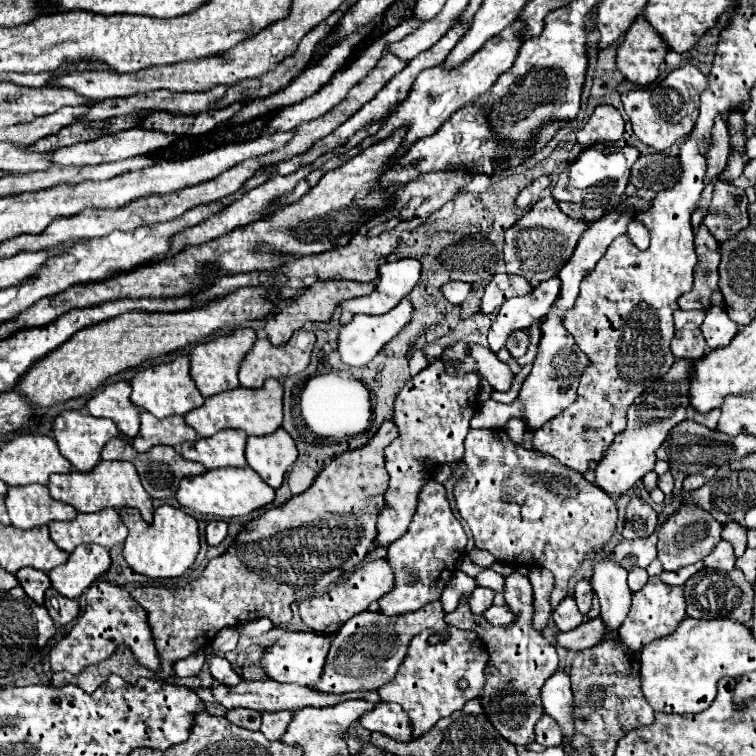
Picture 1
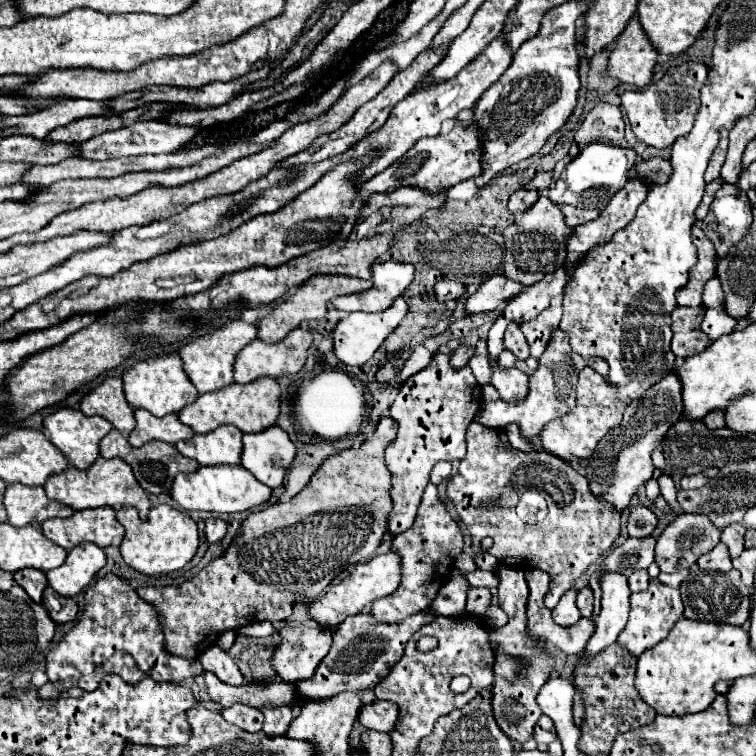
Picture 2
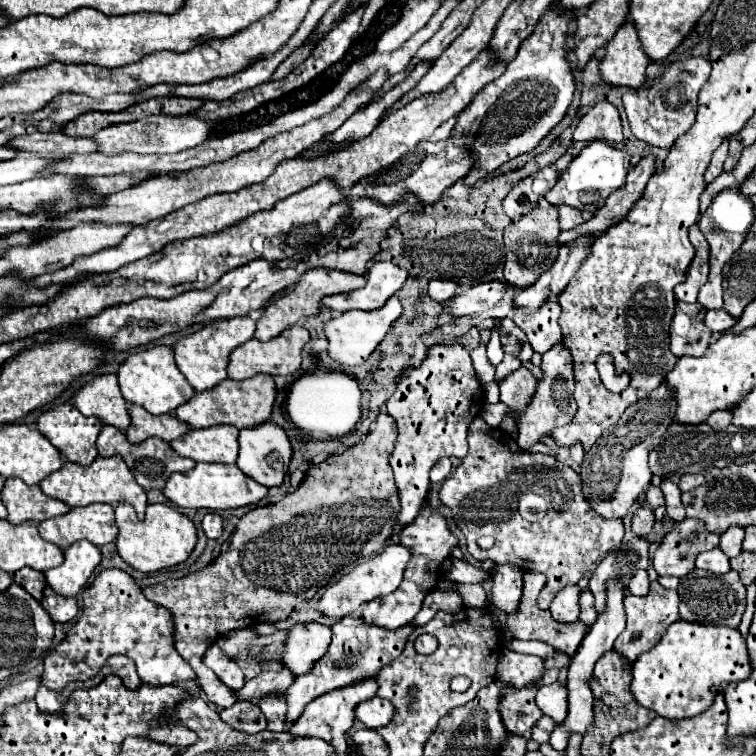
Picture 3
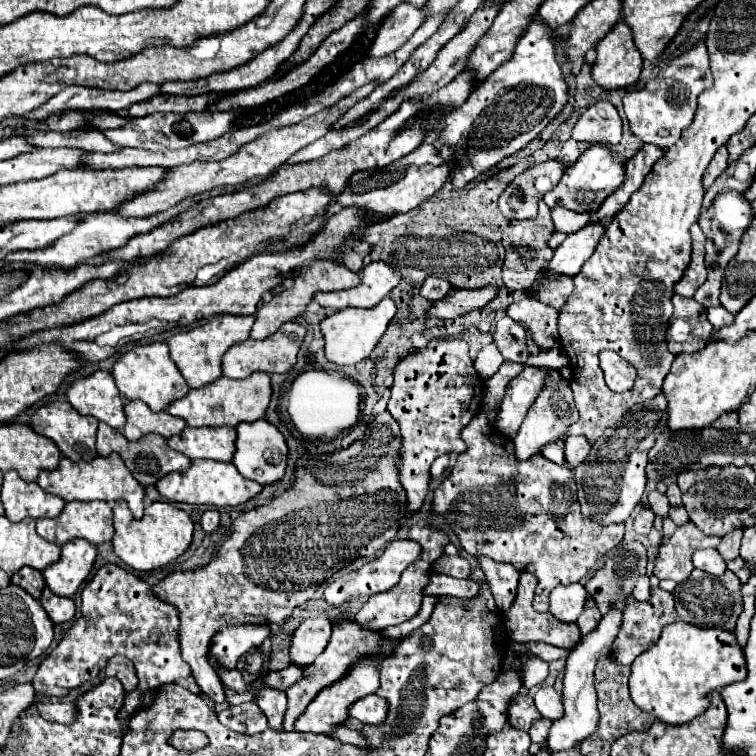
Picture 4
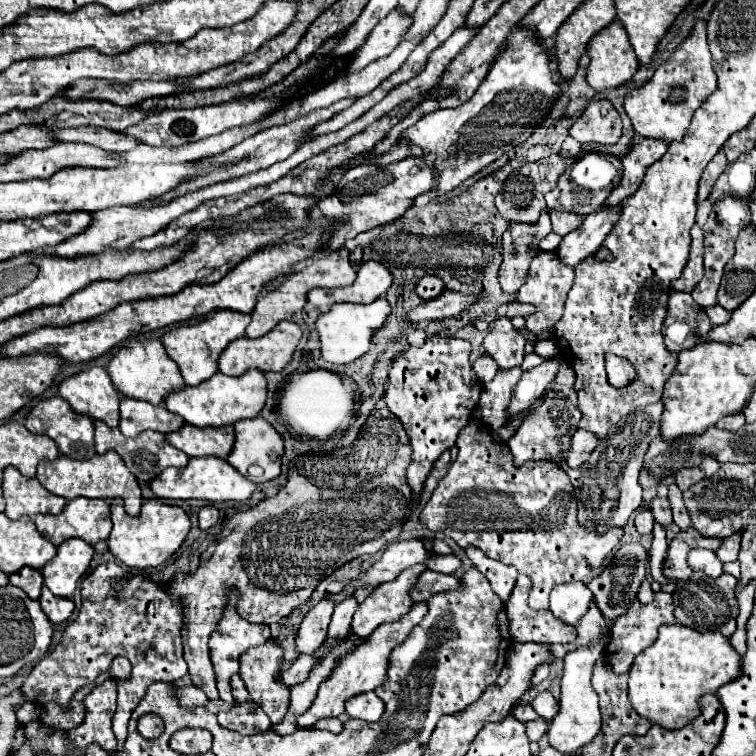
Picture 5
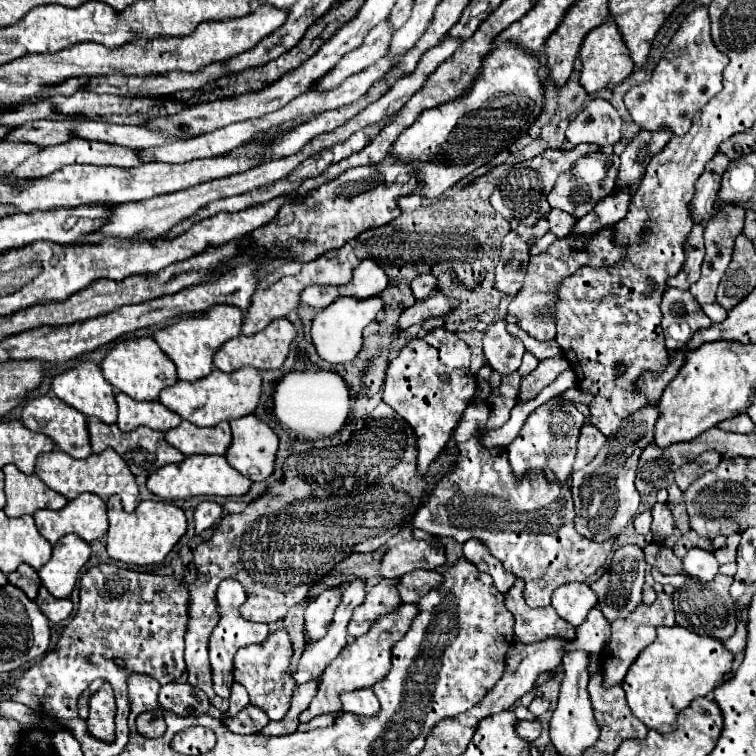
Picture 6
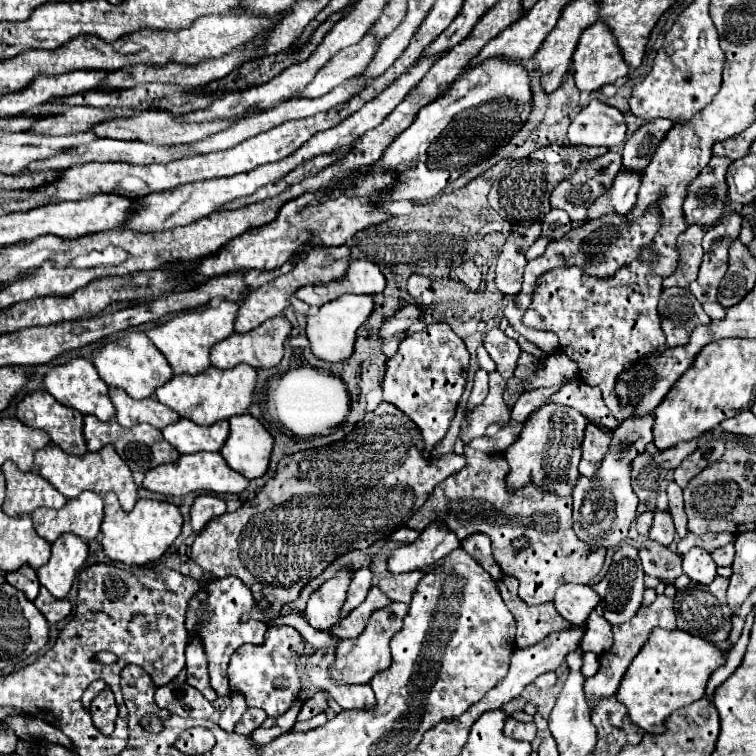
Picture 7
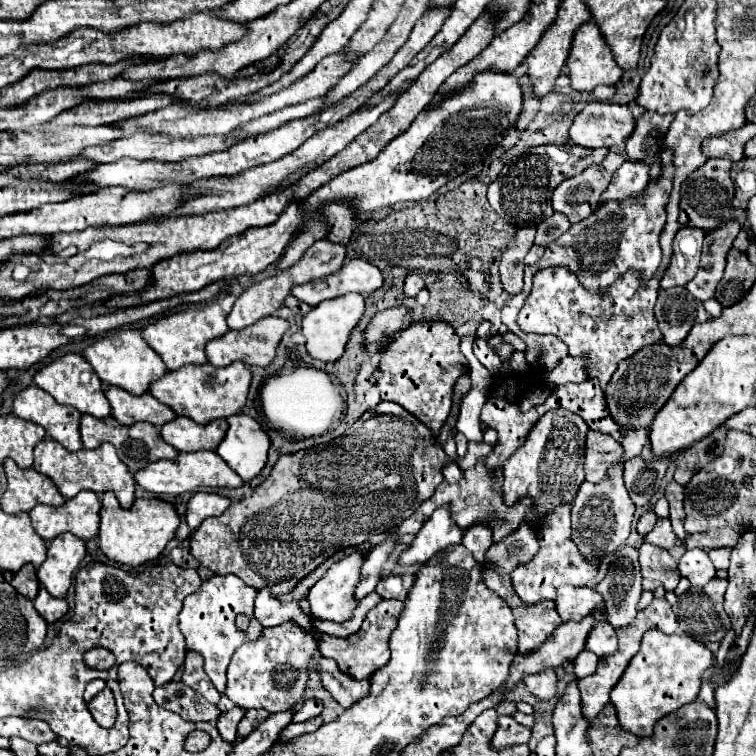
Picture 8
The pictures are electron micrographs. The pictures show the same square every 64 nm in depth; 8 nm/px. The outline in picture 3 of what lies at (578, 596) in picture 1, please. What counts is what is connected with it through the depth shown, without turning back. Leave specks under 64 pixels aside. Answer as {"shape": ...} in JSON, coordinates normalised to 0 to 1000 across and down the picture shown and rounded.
{"shape":[[[772,780],[770,786],[767,786],[767,820],[772,823],[772,825],[783,825],[783,823],[788,823],[788,807],[786,807],[786,788],[783,788],[783,783],[778,783],[778,780]]]}

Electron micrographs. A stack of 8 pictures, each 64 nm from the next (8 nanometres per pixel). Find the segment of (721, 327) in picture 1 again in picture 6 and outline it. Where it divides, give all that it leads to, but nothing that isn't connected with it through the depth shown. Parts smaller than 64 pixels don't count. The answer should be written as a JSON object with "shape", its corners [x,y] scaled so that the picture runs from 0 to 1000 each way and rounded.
{"shape":[[[944,399],[944,402],[931,402],[929,410],[939,418],[942,426],[955,426],[955,423],[963,418],[963,413],[960,413],[952,402],[947,402],[947,399]]]}

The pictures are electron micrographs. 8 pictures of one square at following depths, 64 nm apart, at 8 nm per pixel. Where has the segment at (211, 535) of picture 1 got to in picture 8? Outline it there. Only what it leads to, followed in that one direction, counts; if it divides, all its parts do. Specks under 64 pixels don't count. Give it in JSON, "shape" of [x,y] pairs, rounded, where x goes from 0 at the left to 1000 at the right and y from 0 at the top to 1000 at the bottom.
{"shape":[[[262,651],[251,659],[249,675],[246,675],[246,690],[254,701],[259,701],[267,688],[275,683],[291,683],[304,669],[304,661],[280,651]]]}

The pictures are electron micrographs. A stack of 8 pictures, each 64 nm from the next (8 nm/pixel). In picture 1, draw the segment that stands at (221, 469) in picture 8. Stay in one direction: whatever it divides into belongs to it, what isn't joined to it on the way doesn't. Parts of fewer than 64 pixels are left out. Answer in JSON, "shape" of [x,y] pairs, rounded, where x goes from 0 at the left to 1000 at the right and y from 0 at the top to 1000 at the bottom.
{"shape":[[[331,616],[323,619],[294,619],[294,622],[278,622],[265,630],[249,630],[238,638],[238,646],[233,651],[233,661],[241,672],[251,677],[265,680],[283,680],[291,685],[317,685],[325,683],[362,661],[362,648],[347,638],[339,624],[333,624]]]}

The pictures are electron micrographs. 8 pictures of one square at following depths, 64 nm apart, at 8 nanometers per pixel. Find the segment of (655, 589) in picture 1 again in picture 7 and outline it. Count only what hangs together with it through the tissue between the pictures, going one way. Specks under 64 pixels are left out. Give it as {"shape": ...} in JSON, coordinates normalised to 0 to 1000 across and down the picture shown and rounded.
{"shape":[[[873,786],[860,802],[849,802],[847,810],[841,810],[841,815],[836,815],[836,820],[831,820],[831,823],[825,823],[825,825],[810,828],[812,852],[810,852],[807,860],[802,860],[799,865],[791,868],[794,884],[791,884],[788,894],[778,897],[775,905],[772,905],[772,915],[775,915],[778,929],[780,929],[783,934],[788,934],[788,926],[796,926],[799,921],[815,918],[825,889],[831,886],[833,876],[836,876],[839,868],[847,862],[847,854],[854,852],[860,836],[862,836],[868,828],[881,831],[881,833],[892,833],[892,831],[894,831],[894,815],[892,815],[892,804],[889,804],[889,791],[884,791],[881,786]]]}

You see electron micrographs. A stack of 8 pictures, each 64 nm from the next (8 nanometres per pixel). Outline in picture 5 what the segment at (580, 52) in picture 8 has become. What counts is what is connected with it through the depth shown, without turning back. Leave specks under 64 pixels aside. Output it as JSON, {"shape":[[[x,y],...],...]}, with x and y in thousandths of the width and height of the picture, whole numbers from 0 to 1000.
{"shape":[[[812,26],[780,53],[778,71],[783,79],[775,106],[791,122],[833,108],[847,87],[820,26]]]}

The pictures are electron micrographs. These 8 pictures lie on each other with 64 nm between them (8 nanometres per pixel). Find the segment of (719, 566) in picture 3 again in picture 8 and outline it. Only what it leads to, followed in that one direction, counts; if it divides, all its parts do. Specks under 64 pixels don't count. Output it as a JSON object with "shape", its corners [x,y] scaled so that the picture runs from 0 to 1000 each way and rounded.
{"shape":[[[907,728],[899,738],[899,762],[910,765],[915,775],[931,775],[947,762],[947,751],[931,728]]]}

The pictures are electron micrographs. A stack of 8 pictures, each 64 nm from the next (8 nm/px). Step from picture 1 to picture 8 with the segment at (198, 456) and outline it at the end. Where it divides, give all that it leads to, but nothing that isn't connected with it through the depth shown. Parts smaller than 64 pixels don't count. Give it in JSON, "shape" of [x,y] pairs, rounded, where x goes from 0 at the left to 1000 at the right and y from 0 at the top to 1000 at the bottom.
{"shape":[[[235,550],[233,556],[217,561],[217,566],[212,566],[212,574],[235,598],[262,598],[262,595],[286,595],[288,587],[296,582],[299,569],[302,569],[299,556],[280,556],[280,561],[267,563],[246,550]]]}

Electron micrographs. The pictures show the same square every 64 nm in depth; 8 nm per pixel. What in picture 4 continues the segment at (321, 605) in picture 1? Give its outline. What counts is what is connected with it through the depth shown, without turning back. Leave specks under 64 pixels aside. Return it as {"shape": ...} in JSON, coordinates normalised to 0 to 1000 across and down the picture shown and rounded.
{"shape":[[[524,714],[524,717],[516,717],[497,741],[484,743],[476,754],[463,757],[463,759],[442,767],[439,772],[434,772],[431,780],[429,780],[431,799],[439,802],[439,804],[450,804],[455,796],[463,796],[463,794],[468,794],[474,788],[495,788],[500,783],[511,783],[511,780],[521,778],[526,772],[526,767],[529,767],[529,759],[534,757],[529,751],[537,751],[545,741],[550,741],[553,733],[556,733],[556,722],[550,717],[545,717],[545,714]]]}

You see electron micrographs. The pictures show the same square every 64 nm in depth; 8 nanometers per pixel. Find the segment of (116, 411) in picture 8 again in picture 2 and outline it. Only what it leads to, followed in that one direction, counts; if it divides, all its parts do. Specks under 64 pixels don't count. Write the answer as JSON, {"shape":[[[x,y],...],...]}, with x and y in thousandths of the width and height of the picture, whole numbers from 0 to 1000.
{"shape":[[[180,542],[180,558],[183,561],[180,561],[177,571],[169,577],[169,585],[177,593],[185,593],[185,590],[190,590],[193,585],[201,585],[201,582],[212,582],[212,585],[220,585],[220,587],[233,587],[238,582],[251,582],[257,577],[254,566],[241,561],[233,548],[206,553],[198,545]]]}

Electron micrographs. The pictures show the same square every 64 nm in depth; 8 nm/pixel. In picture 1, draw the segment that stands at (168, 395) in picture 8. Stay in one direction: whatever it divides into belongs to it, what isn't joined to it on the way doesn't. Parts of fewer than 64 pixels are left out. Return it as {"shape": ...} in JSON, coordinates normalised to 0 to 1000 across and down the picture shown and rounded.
{"shape":[[[354,503],[349,513],[312,513],[294,519],[291,524],[280,524],[280,529],[270,532],[270,540],[257,540],[243,550],[246,561],[254,563],[265,579],[278,579],[299,566],[323,569],[328,577],[352,577],[365,571],[373,563],[373,511],[368,503]]]}

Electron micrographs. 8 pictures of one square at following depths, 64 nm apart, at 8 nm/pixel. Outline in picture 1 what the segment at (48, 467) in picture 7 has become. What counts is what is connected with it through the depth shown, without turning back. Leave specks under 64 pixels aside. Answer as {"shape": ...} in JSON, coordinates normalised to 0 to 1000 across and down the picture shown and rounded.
{"shape":[[[135,608],[127,616],[127,622],[114,624],[114,627],[101,624],[101,622],[95,622],[93,627],[69,627],[66,638],[63,638],[63,648],[66,648],[69,659],[98,669],[108,680],[132,677],[135,672],[156,672],[159,675],[159,672],[172,669],[172,672],[183,672],[193,690],[201,690],[201,680],[204,680],[201,659],[188,646],[177,614],[169,614],[169,611],[138,611]]]}

